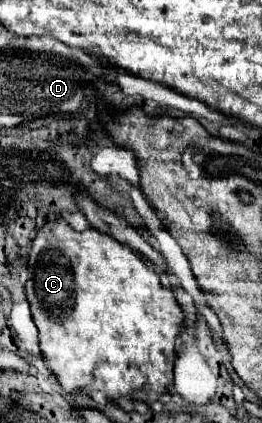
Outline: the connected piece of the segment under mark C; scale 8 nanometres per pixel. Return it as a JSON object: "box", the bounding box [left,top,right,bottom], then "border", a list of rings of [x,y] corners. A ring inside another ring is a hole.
{"box":[25,216,183,404],"border":[[[57,216],[55,220],[47,220],[39,230],[35,240],[31,242],[31,250],[29,250],[29,260],[27,260],[27,270],[29,270],[29,278],[25,284],[25,292],[27,292],[27,300],[31,304],[31,314],[33,320],[39,328],[39,344],[41,344],[41,352],[43,358],[47,360],[49,368],[53,370],[53,374],[59,378],[63,390],[77,390],[77,388],[95,388],[101,390],[108,402],[115,403],[115,401],[123,396],[129,396],[131,400],[141,400],[151,404],[153,400],[157,400],[157,396],[161,392],[167,390],[169,382],[173,380],[173,350],[175,350],[175,340],[183,330],[183,312],[181,306],[177,304],[173,292],[169,288],[165,288],[161,284],[159,274],[155,272],[155,266],[149,260],[143,260],[141,254],[137,254],[135,250],[131,250],[127,244],[117,242],[115,238],[111,238],[109,234],[103,234],[95,228],[77,232],[69,226],[69,222],[61,216]]]}

